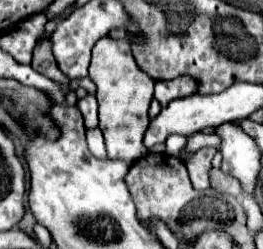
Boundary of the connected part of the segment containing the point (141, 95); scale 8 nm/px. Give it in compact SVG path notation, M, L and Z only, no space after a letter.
M108 38L98 40L92 48L92 62L90 62L90 78L94 80L98 92L96 100L100 106L100 130L106 142L106 154L110 160L124 160L126 164L136 162L148 154L146 146L142 144L144 132L148 128L148 106L154 94L154 82L148 74L144 74L130 50L130 44L122 38Z

